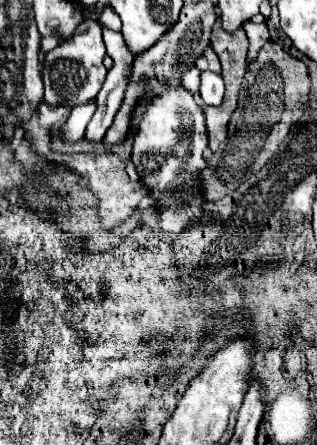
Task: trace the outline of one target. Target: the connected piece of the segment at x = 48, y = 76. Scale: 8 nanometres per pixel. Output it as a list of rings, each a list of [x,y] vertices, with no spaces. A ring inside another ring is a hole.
[[[82,21],[76,27],[76,33],[72,33],[72,41],[62,41],[58,47],[46,53],[42,79],[44,79],[44,103],[48,105],[80,105],[88,103],[96,97],[96,93],[104,85],[106,67],[102,65],[102,59],[106,55],[104,41],[102,41],[102,29],[98,21]]]

